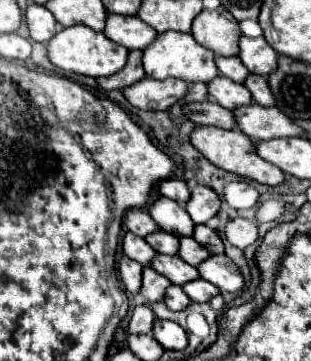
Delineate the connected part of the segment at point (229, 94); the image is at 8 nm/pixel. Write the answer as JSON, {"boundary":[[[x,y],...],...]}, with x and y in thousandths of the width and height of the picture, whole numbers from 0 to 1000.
{"boundary":[[[701,208],[695,219],[682,219],[669,230],[669,258],[675,269],[707,285],[727,302],[765,302],[778,291],[810,285],[810,263],[797,258],[797,247],[746,219],[727,219],[720,208]]]}

